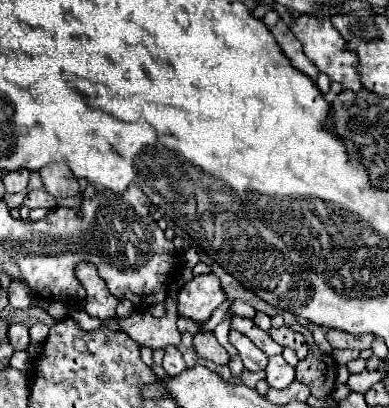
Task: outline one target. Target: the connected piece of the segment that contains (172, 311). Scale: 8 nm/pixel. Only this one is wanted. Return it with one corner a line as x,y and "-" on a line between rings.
167,306
167,316
153,318
147,310
135,310
129,318
121,318
119,326
141,346
153,350
165,346
179,346
181,332
177,330
177,306

